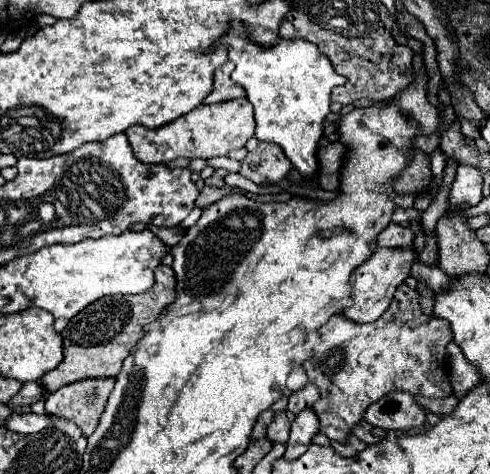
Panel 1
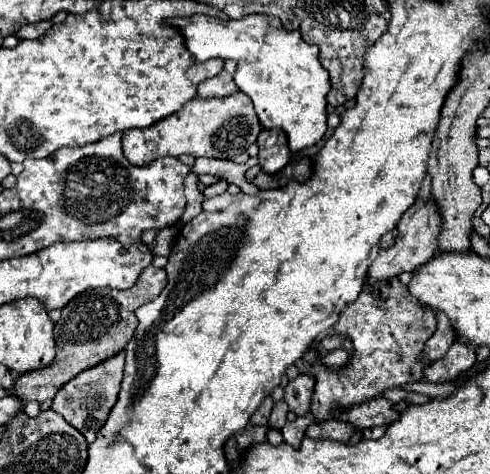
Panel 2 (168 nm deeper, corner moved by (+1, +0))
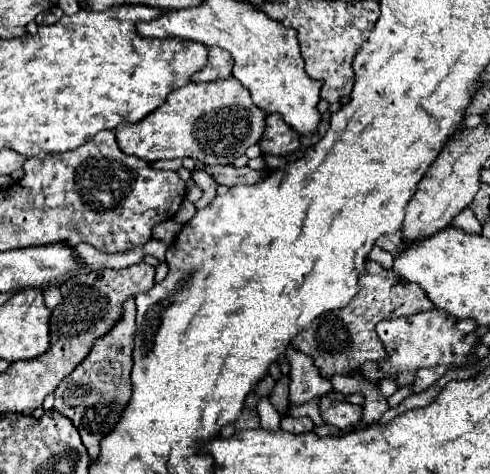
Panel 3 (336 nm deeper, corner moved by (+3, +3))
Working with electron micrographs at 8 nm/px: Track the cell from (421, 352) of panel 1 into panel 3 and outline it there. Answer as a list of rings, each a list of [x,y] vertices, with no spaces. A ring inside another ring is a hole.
[[[366,260],[364,270],[360,272],[360,290],[352,302],[336,312],[328,312],[312,322],[310,328],[298,332],[292,338],[292,346],[314,358],[314,364],[320,368],[322,376],[330,378],[334,374],[352,374],[358,376],[358,368],[368,360],[382,360],[386,352],[376,334],[376,324],[380,320],[396,316],[412,316],[424,310],[432,310],[434,304],[428,300],[426,292],[412,282],[400,280],[394,270],[386,270],[380,264]]]

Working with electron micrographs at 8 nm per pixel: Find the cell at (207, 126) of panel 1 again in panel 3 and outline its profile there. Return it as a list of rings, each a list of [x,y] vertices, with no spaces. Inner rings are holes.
[[[234,76],[208,84],[188,82],[170,92],[166,102],[144,120],[116,126],[116,142],[122,152],[144,162],[188,156],[202,164],[232,164],[248,146],[258,144],[264,120],[266,112],[252,102],[250,92]]]

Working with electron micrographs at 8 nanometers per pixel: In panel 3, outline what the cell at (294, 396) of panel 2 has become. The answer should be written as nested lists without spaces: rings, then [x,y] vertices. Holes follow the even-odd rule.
[[[292,346],[286,348],[286,358],[290,362],[290,402],[304,404],[312,398],[320,398],[332,392],[330,380],[320,376],[320,370],[312,364],[308,354],[296,352]]]

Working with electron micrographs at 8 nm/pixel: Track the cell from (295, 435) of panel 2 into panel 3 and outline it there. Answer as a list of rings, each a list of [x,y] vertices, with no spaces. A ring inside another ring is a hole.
[[[282,416],[282,430],[290,434],[304,434],[312,432],[314,424],[310,418],[294,418],[294,416]]]

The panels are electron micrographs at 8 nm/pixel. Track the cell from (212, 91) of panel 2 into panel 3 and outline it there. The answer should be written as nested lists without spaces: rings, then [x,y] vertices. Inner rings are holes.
[[[208,48],[208,64],[200,72],[194,72],[190,80],[192,82],[212,82],[218,78],[228,78],[232,74],[232,66],[234,66],[234,60],[230,52],[222,48]]]

